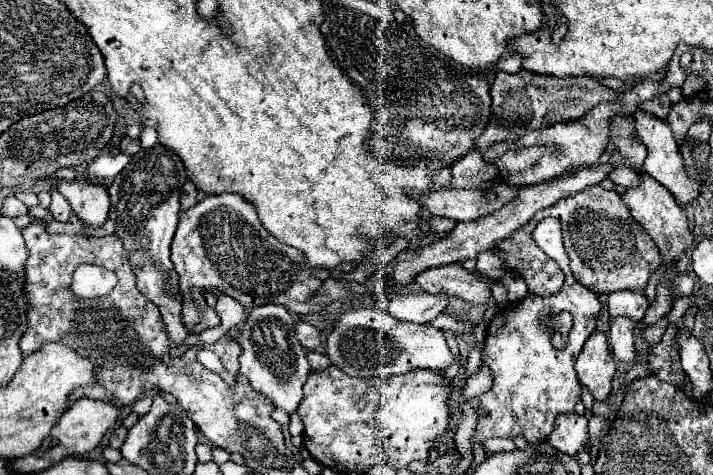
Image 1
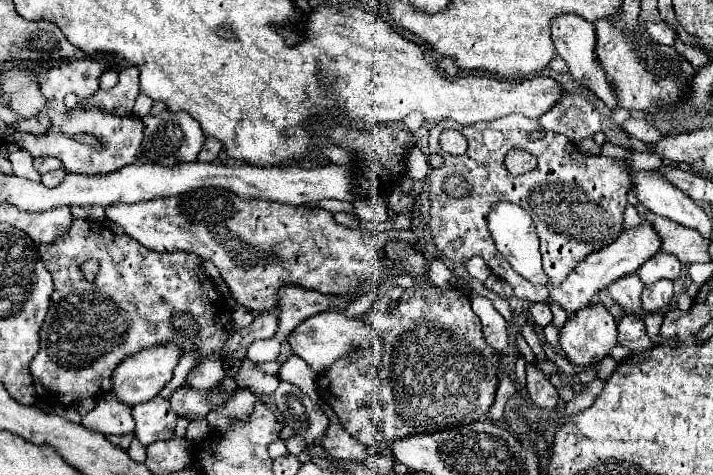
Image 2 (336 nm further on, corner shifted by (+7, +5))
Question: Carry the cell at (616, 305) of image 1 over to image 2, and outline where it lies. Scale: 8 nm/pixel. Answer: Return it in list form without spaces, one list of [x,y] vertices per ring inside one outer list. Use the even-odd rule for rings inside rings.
[[[660,250],[648,262],[644,262],[644,266],[638,270],[638,276],[644,286],[654,284],[656,280],[662,280],[662,278],[676,280],[676,278],[680,278],[680,266],[682,264],[676,256]]]

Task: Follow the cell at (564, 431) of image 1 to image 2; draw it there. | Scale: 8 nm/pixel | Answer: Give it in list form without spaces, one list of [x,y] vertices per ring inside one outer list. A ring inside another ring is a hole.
[[[534,362],[526,364],[526,390],[536,406],[544,410],[556,410],[558,392]]]

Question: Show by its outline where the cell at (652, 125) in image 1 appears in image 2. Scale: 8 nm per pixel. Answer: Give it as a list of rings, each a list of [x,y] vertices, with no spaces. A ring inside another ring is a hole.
[[[560,14],[550,22],[550,34],[552,34],[552,42],[554,42],[554,50],[556,54],[568,64],[570,74],[574,76],[574,80],[582,86],[586,86],[588,90],[592,90],[600,100],[604,100],[604,104],[608,108],[616,108],[616,92],[614,88],[608,84],[608,78],[604,76],[604,70],[600,68],[600,64],[596,64],[596,56],[594,56],[594,46],[596,46],[596,34],[594,34],[594,26],[592,22],[576,16],[576,14]]]

